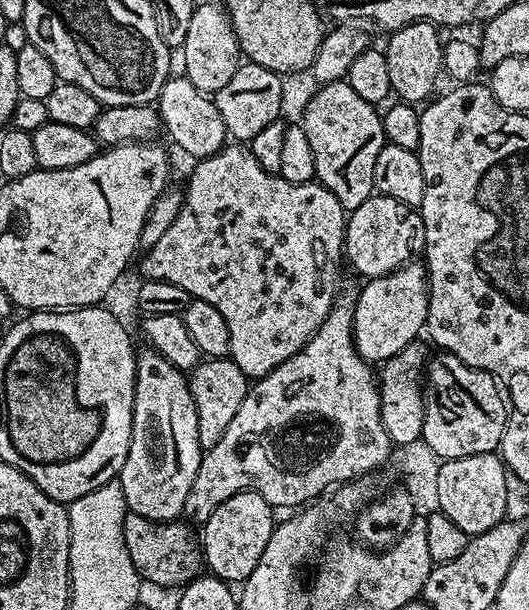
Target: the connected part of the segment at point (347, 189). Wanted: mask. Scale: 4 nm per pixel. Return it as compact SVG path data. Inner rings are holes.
M308 105L302 127L312 146L314 157L314 171L316 180L342 203L345 211L352 211L363 204L370 195L374 194L373 181L374 166L377 156L387 141L380 121L347 121L343 125L335 123L335 119L327 117L313 117L313 105Z

